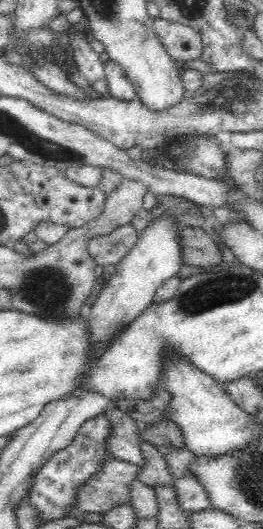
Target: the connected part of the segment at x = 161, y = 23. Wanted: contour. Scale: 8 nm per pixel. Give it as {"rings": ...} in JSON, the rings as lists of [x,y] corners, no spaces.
{"rings":[[[160,16],[152,19],[153,30],[159,41],[165,46],[167,53],[174,59],[184,61],[196,59],[202,53],[201,36],[187,25],[171,22]]]}

